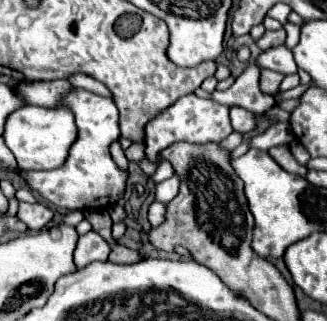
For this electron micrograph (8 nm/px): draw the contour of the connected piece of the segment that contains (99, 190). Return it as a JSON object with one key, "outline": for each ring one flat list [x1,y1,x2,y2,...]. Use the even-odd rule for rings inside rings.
{"outline":[[80,88,72,90,60,102,60,106,68,106,74,112,78,126,78,140,72,144,66,162,58,170,20,172,20,174,36,194,40,194,44,200,50,200,54,206,68,210,110,208,124,196,128,180,128,172,122,172,110,156,110,144,120,138,118,108,112,98,102,98]]}

